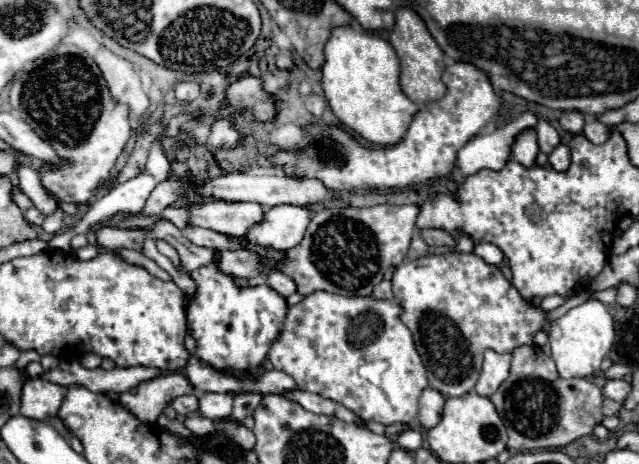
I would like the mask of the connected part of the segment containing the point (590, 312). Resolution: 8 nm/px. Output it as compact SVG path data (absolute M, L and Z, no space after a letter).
M587 300L571 308L567 314L557 318L549 328L551 356L557 364L559 376L561 378L587 378L587 376L597 374L601 360L607 356L607 352L613 346L613 338L615 338L613 318L599 300Z

